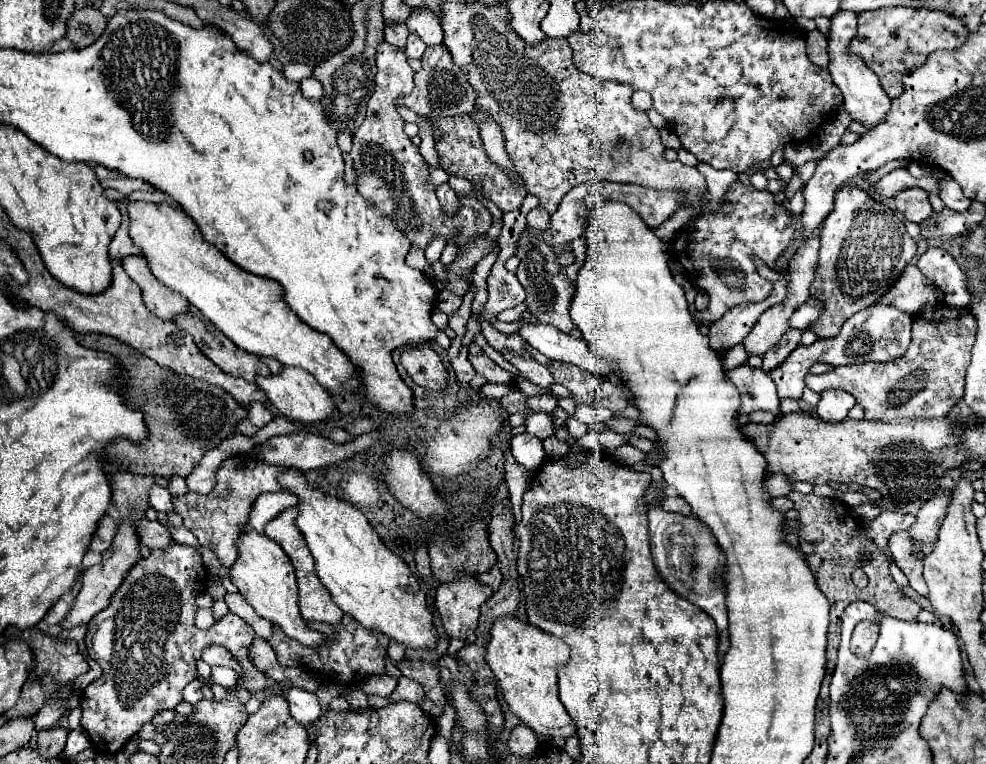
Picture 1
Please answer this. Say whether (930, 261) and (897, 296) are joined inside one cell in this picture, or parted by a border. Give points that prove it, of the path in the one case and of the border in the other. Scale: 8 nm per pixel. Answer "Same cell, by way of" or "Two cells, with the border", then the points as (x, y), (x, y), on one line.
Two cells, with the border (916, 265), (916, 267), (918, 267), (918, 269), (928, 279), (932, 280), (932, 283), (935, 286), (938, 286), (944, 292), (945, 304)

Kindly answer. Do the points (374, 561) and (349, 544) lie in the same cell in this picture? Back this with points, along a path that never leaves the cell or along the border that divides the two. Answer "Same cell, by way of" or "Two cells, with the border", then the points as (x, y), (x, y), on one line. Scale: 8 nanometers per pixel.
Same cell, by way of (368, 558)

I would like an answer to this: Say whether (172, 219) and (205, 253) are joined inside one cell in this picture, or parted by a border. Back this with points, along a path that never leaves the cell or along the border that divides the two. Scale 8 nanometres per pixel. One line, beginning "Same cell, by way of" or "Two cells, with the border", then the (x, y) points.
Same cell, by way of (199, 255)

